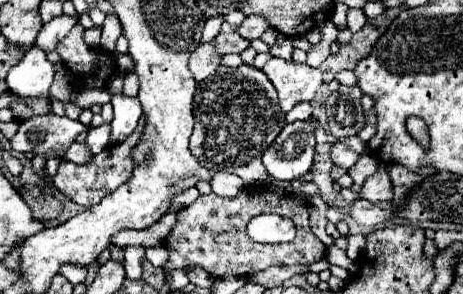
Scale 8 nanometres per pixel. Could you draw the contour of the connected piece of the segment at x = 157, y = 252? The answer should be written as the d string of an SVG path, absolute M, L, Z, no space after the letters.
M164 246L146 248L146 258L148 258L148 260L154 264L154 266L162 268L162 266L166 264L166 260L168 260L168 252L166 252L166 248L164 248Z

